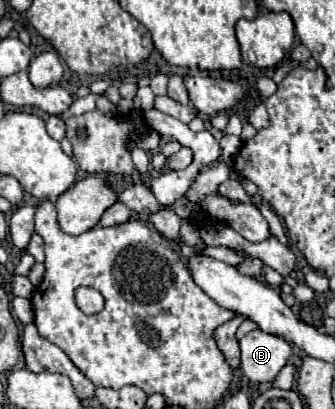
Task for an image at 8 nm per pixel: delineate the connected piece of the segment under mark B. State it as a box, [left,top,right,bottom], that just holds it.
[241,330,291,382]

